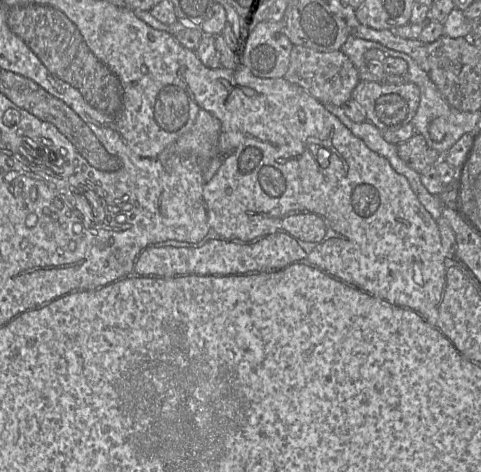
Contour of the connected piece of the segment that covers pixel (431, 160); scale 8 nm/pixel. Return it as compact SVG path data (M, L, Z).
M414 134L408 140L396 145L400 159L411 169L421 173L426 168L434 167L442 155L429 147L421 134Z

